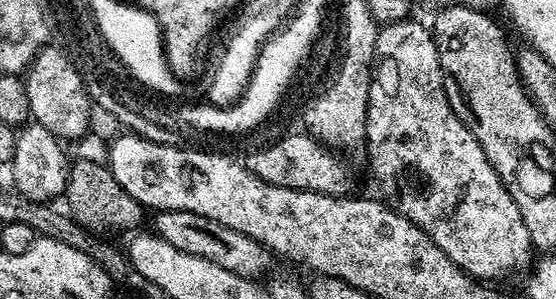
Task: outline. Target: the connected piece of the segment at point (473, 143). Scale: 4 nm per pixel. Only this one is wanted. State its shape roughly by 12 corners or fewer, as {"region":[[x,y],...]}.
{"region":[[387,22],[364,137],[383,200],[473,279],[534,246],[452,110],[431,28]]}

